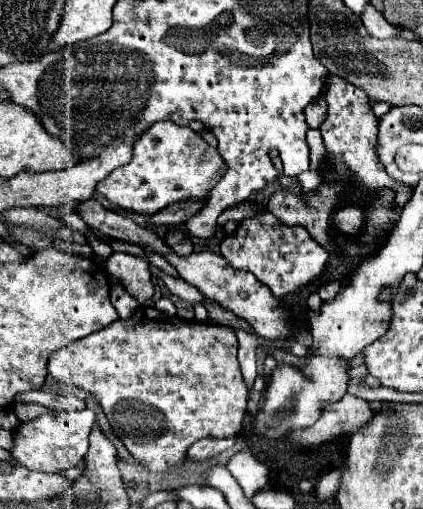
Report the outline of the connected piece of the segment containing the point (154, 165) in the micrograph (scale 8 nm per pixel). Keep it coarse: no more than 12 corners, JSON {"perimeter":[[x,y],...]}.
{"perimeter":[[158,121],[96,185],[150,217],[204,203],[226,163],[190,127]]}

